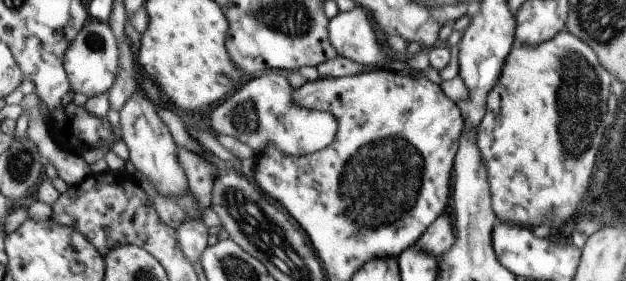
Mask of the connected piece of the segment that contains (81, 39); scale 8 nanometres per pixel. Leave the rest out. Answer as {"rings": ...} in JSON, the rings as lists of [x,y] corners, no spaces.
{"rings":[[[90,18],[65,54],[65,69],[74,92],[82,92],[90,98],[110,91],[116,82],[119,58],[120,49],[111,25]]]}

